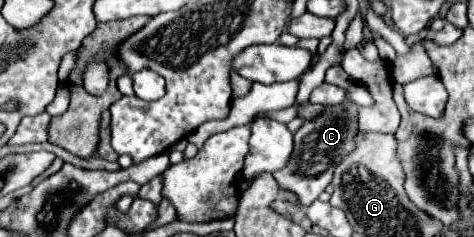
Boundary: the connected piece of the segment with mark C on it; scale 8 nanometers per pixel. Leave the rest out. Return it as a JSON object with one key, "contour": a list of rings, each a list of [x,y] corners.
{"contour":[[[346,100],[340,106],[330,106],[318,120],[302,124],[294,134],[294,152],[286,164],[286,168],[274,172],[282,190],[294,192],[298,196],[298,206],[308,208],[320,192],[330,184],[336,166],[342,158],[354,148],[354,136],[358,132],[358,106]]]}

